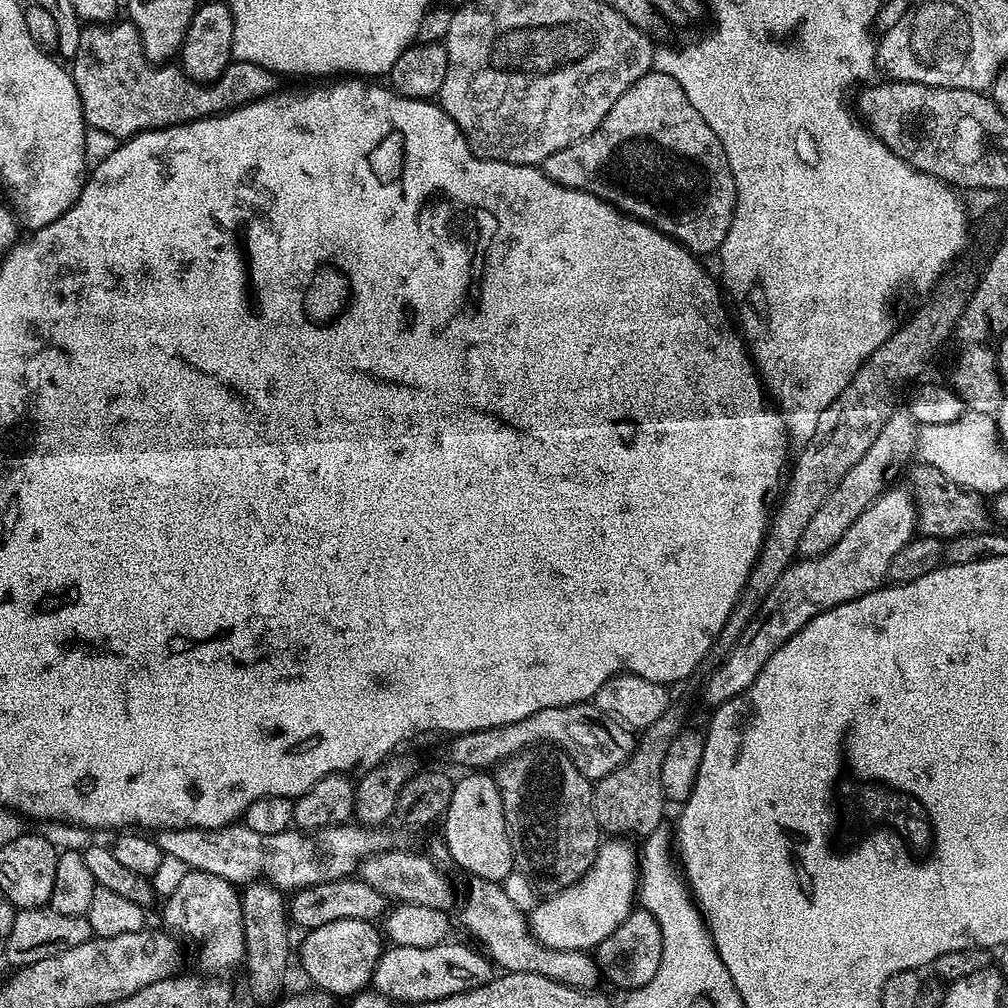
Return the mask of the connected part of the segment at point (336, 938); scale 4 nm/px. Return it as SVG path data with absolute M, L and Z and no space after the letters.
M339 920L338 922L326 922L326 926L305 931L304 941L298 944L298 960L304 967L304 972L313 980L319 991L333 997L345 996L351 998L357 992L363 992L372 983L372 975L380 961L380 955L386 951L386 941L381 929L375 923L367 920Z

